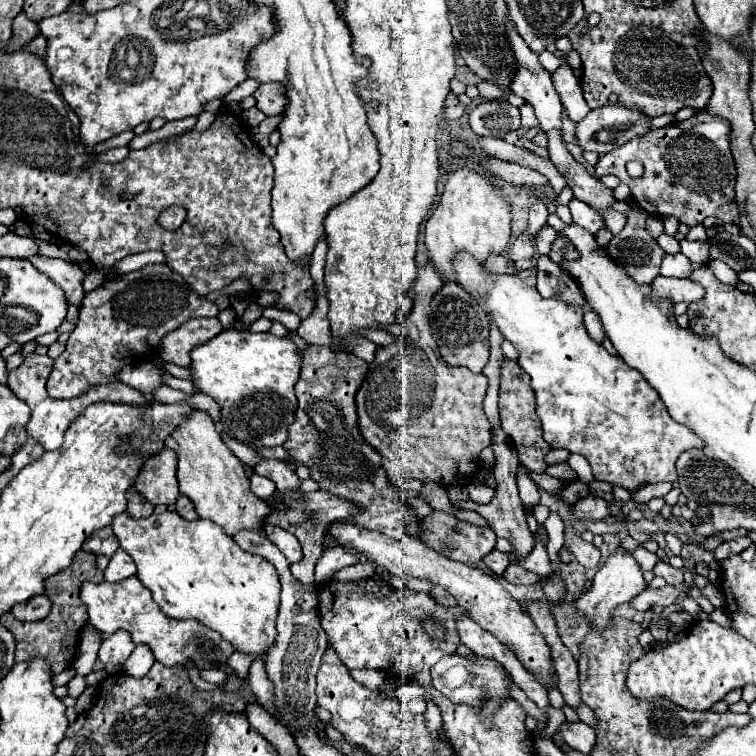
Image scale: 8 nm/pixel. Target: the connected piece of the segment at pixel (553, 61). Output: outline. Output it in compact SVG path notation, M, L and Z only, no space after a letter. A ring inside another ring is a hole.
M542 51L542 53L538 55L538 61L540 61L540 65L542 65L548 73L556 71L556 69L564 63L564 59L562 59L562 57L556 57L556 55L554 55L554 53L550 53L550 51Z

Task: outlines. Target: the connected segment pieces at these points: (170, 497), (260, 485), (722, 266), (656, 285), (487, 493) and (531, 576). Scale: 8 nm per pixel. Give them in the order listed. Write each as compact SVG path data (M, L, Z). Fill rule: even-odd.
M168 447L154 453L154 457L144 457L140 473L136 475L134 489L146 497L152 505L172 505L178 499L176 481L176 453Z
M254 473L254 475L250 477L250 489L252 489L252 493L254 493L256 497L268 501L268 499L274 495L276 485L272 485L272 481L268 481L266 477L260 477L260 475Z
M709 260L708 265L716 278L722 283L736 286L739 282L737 273L720 260Z
M660 275L650 283L650 287L652 287L650 291L652 301L670 299L672 303L680 303L680 301L692 303L692 301L702 299L704 295L704 289L690 279L668 279Z
M468 487L468 495L474 503L488 503L494 497L494 489L492 487Z
M510 565L510 567L504 571L502 577L504 577L508 583L518 583L518 585L530 585L530 583L534 583L534 581L540 579L536 573L530 573L530 571L526 571L524 567L520 567L520 565Z

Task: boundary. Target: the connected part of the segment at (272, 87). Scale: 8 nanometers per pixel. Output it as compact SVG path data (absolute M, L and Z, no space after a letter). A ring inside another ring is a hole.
M276 83L260 85L260 87L256 89L254 97L256 97L256 107L258 107L264 115L282 115L284 107L286 107L284 91L282 91Z

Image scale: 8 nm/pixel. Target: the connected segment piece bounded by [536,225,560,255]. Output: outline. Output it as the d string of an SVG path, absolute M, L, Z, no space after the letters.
M544 225L544 227L540 229L540 233L536 235L536 249L538 249L542 255L546 255L546 247L552 245L552 241L556 239L556 235L560 235L560 233L554 231L550 225Z

